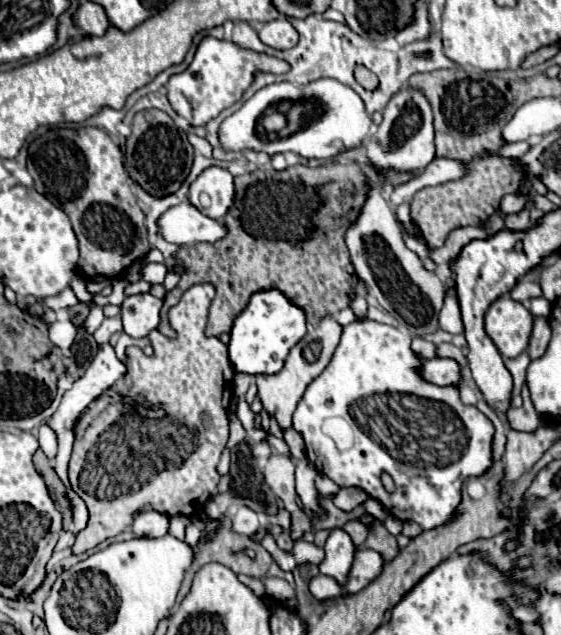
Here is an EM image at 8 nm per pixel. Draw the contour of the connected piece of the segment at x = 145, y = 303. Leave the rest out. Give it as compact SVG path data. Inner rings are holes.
M151 294L127 296L121 304L123 330L133 338L147 336L159 324L161 306L163 306L163 300L159 300Z

